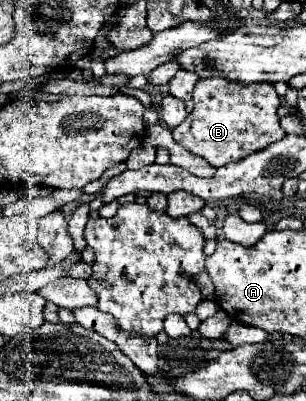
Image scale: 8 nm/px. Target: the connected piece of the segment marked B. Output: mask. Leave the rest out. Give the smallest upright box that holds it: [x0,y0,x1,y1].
[172,76,286,168]

